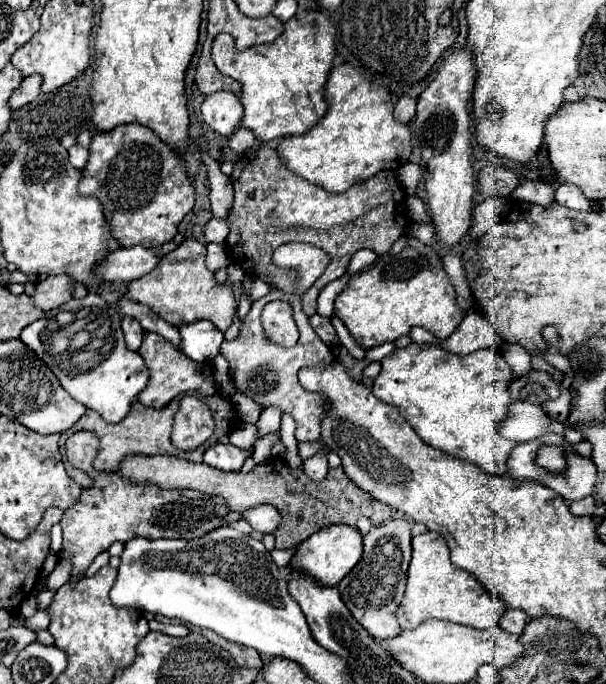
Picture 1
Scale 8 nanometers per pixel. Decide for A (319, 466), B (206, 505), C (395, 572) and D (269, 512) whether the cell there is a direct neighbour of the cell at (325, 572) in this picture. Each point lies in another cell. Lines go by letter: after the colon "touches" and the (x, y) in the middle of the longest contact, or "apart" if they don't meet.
A: apart
B: apart
C: touches (356, 562)
D: apart

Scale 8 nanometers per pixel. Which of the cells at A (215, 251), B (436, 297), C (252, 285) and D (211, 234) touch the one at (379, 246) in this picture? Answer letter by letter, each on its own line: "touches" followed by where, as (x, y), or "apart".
A: touches (228, 252)
B: touches (392, 245)
C: touches (255, 276)
D: touches (228, 230)

